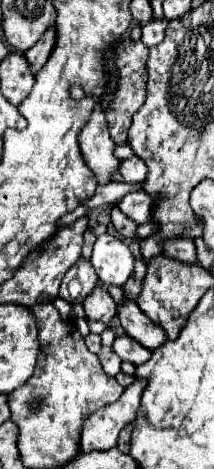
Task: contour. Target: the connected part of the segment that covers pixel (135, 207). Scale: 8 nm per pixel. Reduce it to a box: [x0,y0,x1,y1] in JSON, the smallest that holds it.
[120,191,154,225]

